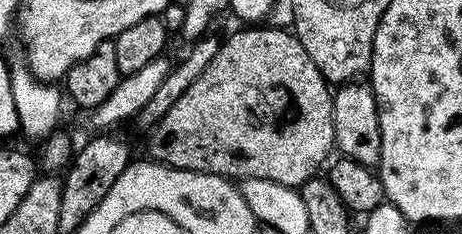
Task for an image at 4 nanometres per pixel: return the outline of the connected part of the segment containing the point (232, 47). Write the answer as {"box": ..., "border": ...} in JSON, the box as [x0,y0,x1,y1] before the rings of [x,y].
{"box":[148,27,335,187],"border":[[[241,27],[238,33],[233,33],[229,38],[221,41],[219,51],[215,51],[215,59],[211,59],[211,63],[207,63],[203,75],[199,75],[199,79],[195,79],[195,83],[191,83],[191,87],[187,87],[187,91],[183,91],[183,95],[179,95],[179,99],[175,99],[171,111],[167,111],[167,115],[163,115],[163,119],[159,119],[159,123],[148,130],[148,156],[152,160],[170,165],[172,169],[214,173],[217,177],[228,177],[237,183],[247,179],[267,179],[271,183],[294,187],[299,187],[307,179],[311,179],[320,170],[317,168],[321,164],[324,166],[330,160],[329,152],[332,154],[335,146],[333,143],[333,93],[329,82],[319,71],[319,67],[315,67],[315,63],[311,63],[311,55],[307,55],[307,51],[303,51],[303,43],[299,43],[297,36],[289,29],[261,28],[265,27]]]}

